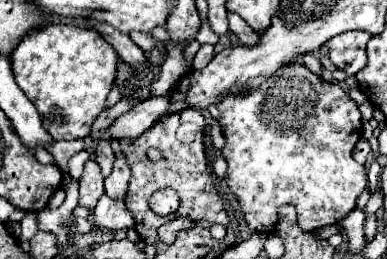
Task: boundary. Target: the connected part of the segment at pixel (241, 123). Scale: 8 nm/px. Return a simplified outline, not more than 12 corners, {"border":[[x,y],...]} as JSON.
{"border":[[292,62],[216,104],[252,232],[312,232],[366,188],[356,102]]}

